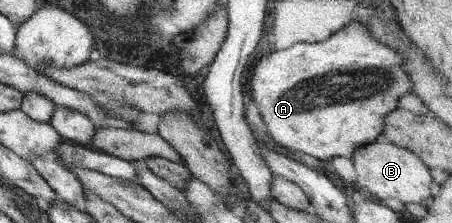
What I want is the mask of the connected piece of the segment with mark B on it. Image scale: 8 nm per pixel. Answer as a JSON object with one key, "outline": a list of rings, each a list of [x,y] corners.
{"outline":[[[376,141],[358,147],[351,156],[356,172],[355,184],[368,188],[376,198],[398,198],[400,202],[426,202],[431,194],[432,176],[429,166],[411,150],[396,146],[390,141]]]}

